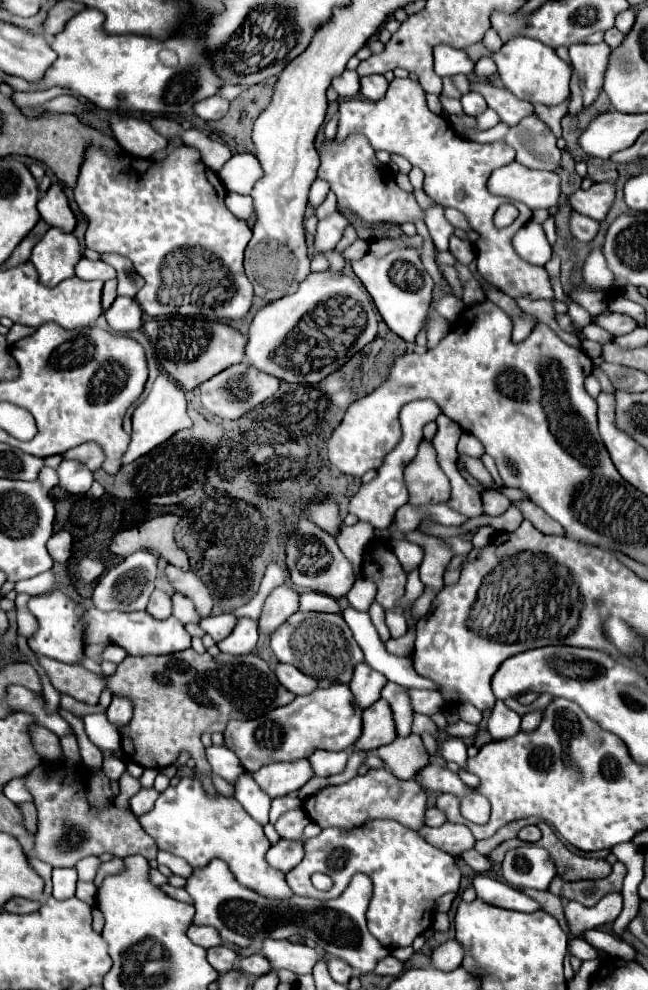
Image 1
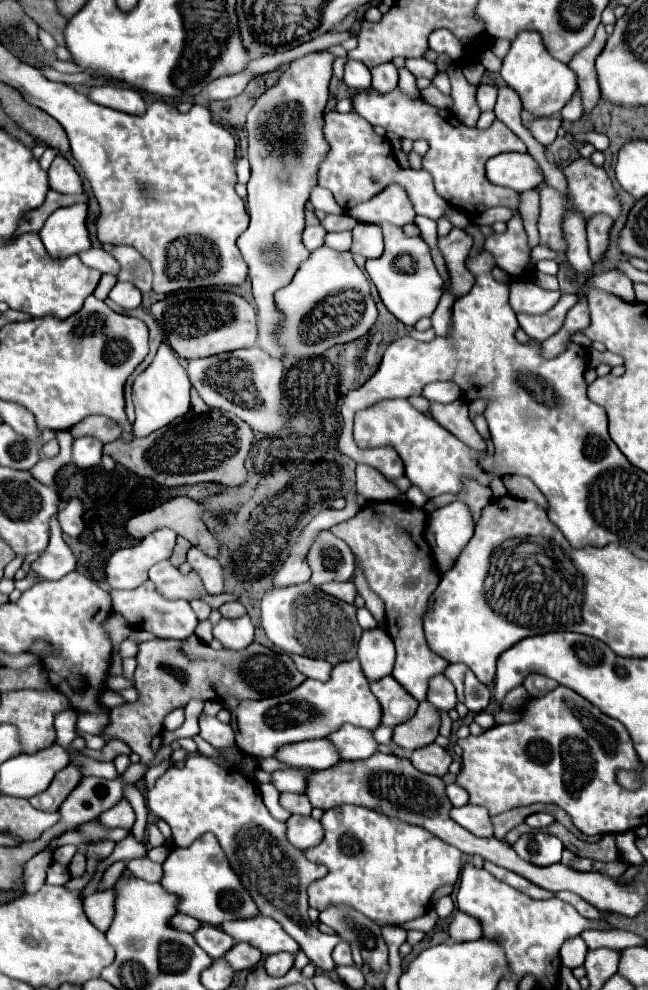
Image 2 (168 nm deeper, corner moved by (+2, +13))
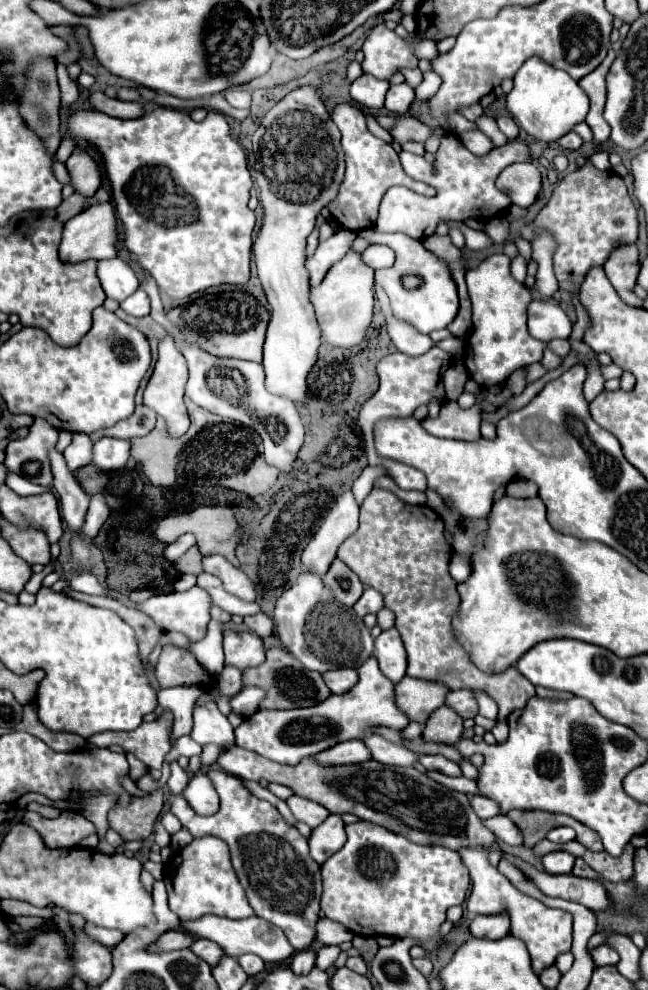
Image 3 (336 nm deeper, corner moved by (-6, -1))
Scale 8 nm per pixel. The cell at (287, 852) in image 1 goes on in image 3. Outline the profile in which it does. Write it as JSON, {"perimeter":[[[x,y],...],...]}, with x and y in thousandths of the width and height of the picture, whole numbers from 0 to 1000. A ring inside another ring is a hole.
{"perimeter":[[[511,822],[495,834],[483,836],[477,844],[477,863],[489,873],[498,873],[511,863],[517,863],[532,853],[532,832],[523,824]]]}

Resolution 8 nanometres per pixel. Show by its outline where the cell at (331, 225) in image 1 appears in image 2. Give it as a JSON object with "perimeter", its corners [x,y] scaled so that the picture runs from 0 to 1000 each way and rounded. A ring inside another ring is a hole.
{"perimeter":[[[492,226],[492,228],[474,228],[471,234],[468,234],[468,246],[474,253],[489,253],[492,248],[502,246],[502,230]]]}

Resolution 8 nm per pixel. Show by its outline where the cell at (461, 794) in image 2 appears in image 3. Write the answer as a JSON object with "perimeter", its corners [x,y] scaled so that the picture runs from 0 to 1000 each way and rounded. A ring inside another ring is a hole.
{"perimeter":[[[733,802],[730,806],[724,806],[724,810],[727,810],[727,816],[733,818],[733,822],[736,822],[742,828],[770,822],[770,814],[767,814],[761,808],[755,808],[755,806],[745,806],[745,804],[736,804],[736,802]]]}

